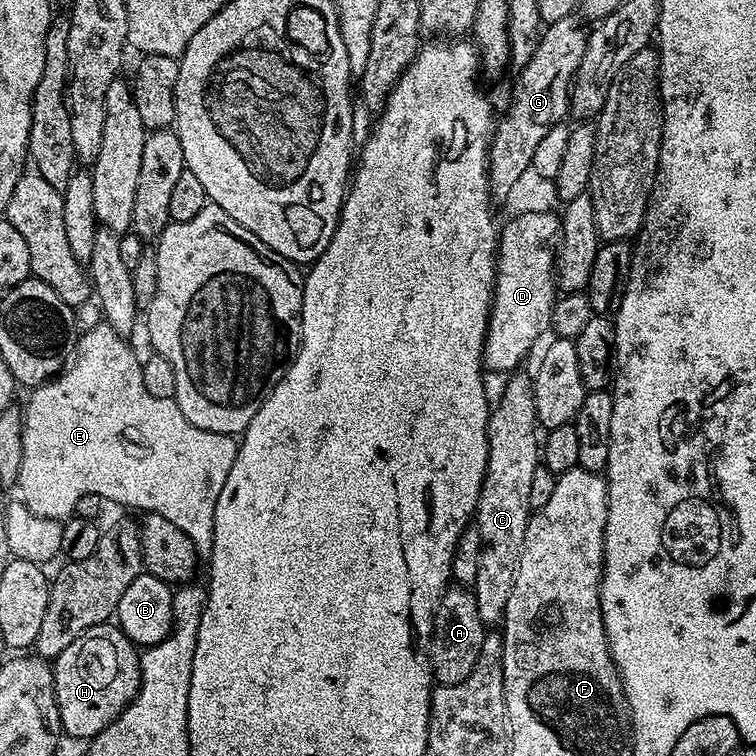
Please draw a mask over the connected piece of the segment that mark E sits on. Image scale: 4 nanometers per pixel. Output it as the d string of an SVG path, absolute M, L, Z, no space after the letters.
M97 322L89 332L79 333L74 359L57 375L48 381L31 389L32 397L28 400L28 406L23 407L24 429L22 430L22 470L18 481L19 499L37 510L56 510L52 508L75 509L78 498L86 494L106 494L106 498L114 498L114 502L124 505L125 509L140 508L144 512L157 512L162 518L174 522L190 542L194 542L197 553L208 554L212 551L212 539L214 538L214 506L218 506L218 494L222 494L222 486L226 482L226 474L230 474L230 466L234 466L234 458L238 447L237 441L232 436L218 434L210 430L202 430L194 426L182 414L182 410L176 405L173 398L154 398L154 394L148 393L146 386L142 386L142 360L132 353L132 348L127 344L121 333L115 332L110 325Z

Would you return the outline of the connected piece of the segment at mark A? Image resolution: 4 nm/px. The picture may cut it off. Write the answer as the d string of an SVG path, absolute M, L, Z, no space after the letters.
M449 586L436 604L436 615L432 618L432 634L427 645L428 660L432 664L432 675L437 685L462 682L474 670L482 642L486 635L486 625L478 614L475 594L464 586Z

